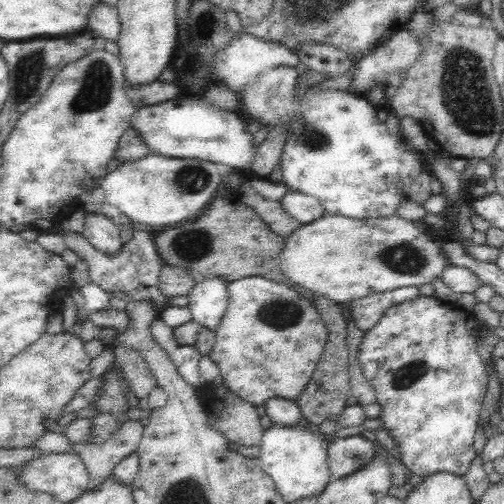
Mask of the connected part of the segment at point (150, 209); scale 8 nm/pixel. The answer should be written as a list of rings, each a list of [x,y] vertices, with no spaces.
[[[150,153],[142,158],[123,162],[102,180],[108,204],[118,208],[133,223],[149,227],[177,225],[202,212],[213,195],[223,186],[220,175],[229,171],[226,165],[195,158],[172,158]]]

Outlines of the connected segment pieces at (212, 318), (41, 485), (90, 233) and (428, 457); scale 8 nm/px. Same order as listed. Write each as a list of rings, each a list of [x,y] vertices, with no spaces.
[[[206,278],[192,287],[187,294],[192,322],[212,333],[218,329],[228,308],[227,284],[219,278]]]
[[[54,452],[36,455],[29,461],[16,467],[19,484],[25,486],[30,492],[43,492],[53,496],[60,503],[72,502],[82,491],[85,491],[90,483],[85,464],[76,453]]]
[[[85,212],[85,215],[83,236],[101,252],[106,254],[118,252],[122,246],[121,228],[100,212]]]
[[[436,295],[417,296],[386,309],[378,322],[364,332],[357,348],[357,359],[364,378],[375,390],[377,403],[382,407],[380,418],[398,444],[403,464],[411,473],[430,476],[436,472],[452,472],[464,476],[474,458],[474,432],[480,414],[489,376],[484,360],[477,352],[474,340],[480,336],[480,323],[468,309],[453,302],[440,300]]]

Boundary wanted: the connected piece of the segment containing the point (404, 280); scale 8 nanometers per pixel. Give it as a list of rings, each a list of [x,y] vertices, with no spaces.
[[[324,212],[322,218],[294,230],[278,252],[278,271],[290,281],[290,286],[306,294],[323,296],[338,305],[405,286],[422,286],[440,278],[449,264],[438,242],[424,234],[417,222],[401,217],[356,219]]]

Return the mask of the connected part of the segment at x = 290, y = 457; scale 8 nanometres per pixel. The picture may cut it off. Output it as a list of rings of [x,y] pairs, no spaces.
[[[272,423],[262,433],[259,449],[257,459],[260,461],[262,471],[274,481],[278,493],[288,503],[322,492],[333,479],[327,463],[327,445],[320,434],[310,426]]]

